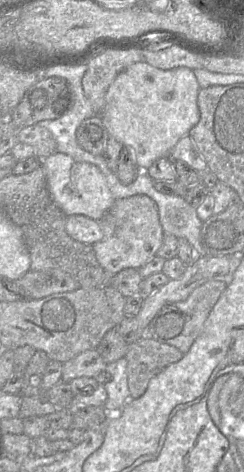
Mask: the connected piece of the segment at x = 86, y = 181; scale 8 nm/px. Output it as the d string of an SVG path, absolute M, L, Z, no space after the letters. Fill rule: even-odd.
M56 152L43 159L41 166L52 198L67 216L79 214L98 221L115 201L105 176L91 163L78 162L67 154Z

